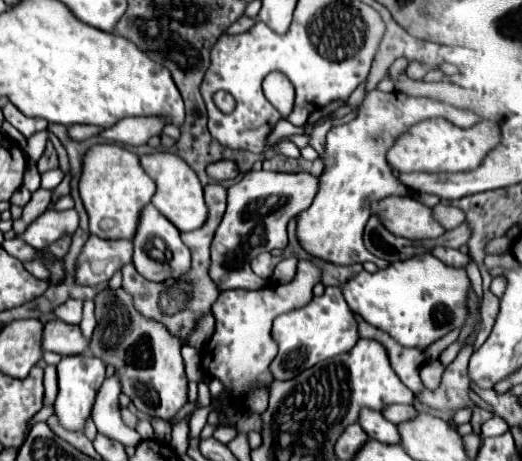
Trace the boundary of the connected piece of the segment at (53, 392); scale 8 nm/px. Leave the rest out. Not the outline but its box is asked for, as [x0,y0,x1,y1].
[45,366,57,406]

